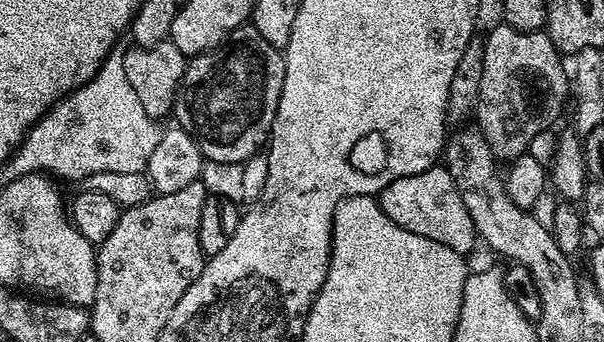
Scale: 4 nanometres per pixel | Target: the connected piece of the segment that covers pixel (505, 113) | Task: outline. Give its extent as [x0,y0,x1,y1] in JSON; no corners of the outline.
[475,22,569,162]

